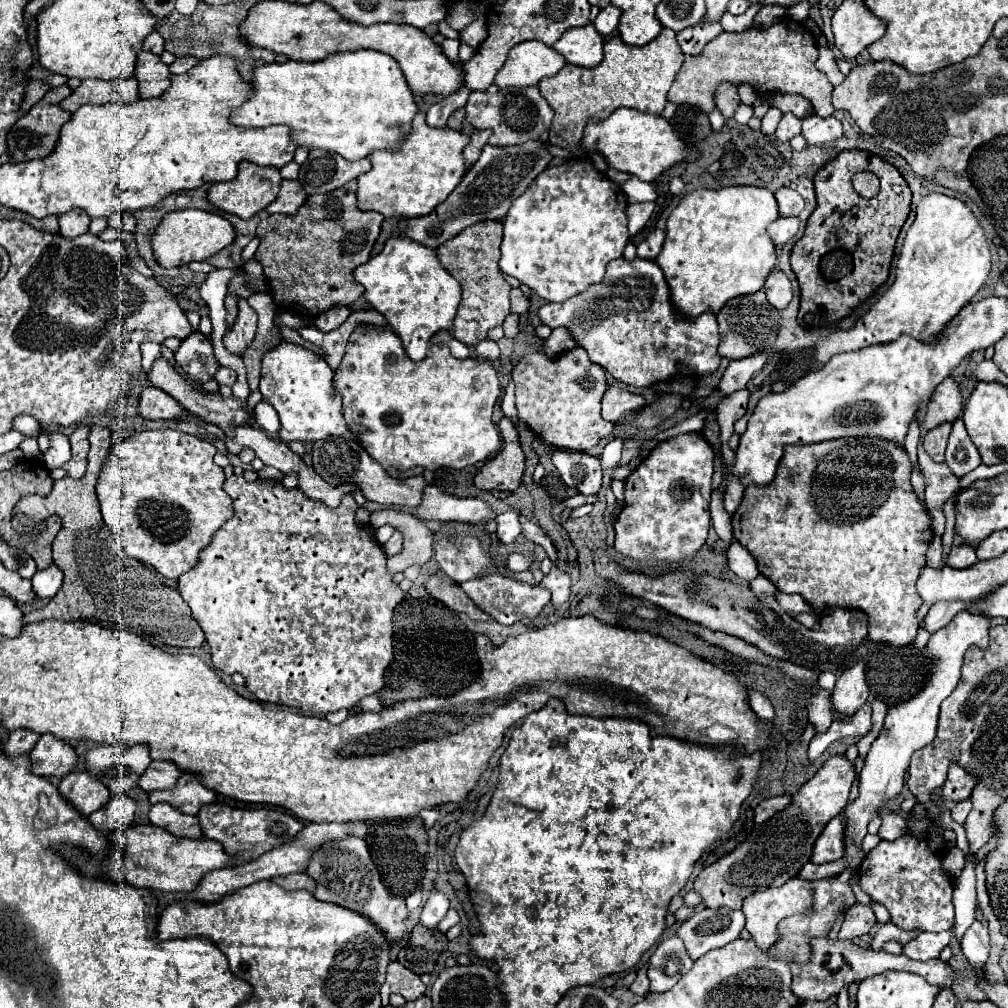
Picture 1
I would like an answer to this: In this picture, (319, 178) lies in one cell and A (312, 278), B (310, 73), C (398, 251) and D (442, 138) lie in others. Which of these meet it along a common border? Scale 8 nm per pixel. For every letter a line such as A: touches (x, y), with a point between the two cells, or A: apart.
A: touches (338, 187)
B: touches (338, 154)
C: apart
D: touches (366, 171)

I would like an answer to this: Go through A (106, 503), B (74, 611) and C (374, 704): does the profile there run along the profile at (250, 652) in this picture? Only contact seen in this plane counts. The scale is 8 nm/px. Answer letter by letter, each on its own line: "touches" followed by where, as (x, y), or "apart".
A: touches (216, 531)
B: touches (191, 613)
C: touches (365, 696)

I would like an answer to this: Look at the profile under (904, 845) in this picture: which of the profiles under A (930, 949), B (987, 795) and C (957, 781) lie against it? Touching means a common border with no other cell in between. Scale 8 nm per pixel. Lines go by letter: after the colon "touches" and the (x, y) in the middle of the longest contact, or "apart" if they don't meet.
A: touches (935, 931)
B: apart
C: apart

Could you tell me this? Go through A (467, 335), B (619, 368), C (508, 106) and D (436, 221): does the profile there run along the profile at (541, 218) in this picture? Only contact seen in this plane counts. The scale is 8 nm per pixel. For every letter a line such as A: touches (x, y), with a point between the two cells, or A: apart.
A: touches (500, 249)
B: touches (588, 287)
C: apart
D: touches (523, 192)

